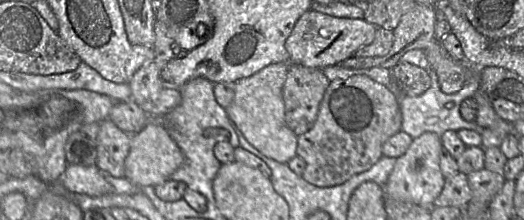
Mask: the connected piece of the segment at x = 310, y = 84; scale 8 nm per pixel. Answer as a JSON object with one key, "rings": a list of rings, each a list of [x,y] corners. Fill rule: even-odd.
{"rings":[[[292,64],[283,85],[285,121],[298,136],[315,124],[324,93],[330,83],[322,70]]]}

